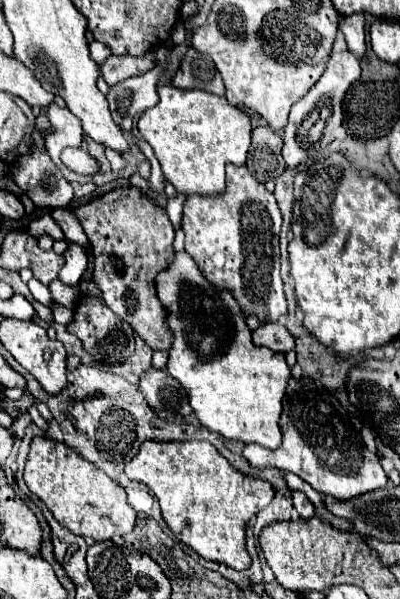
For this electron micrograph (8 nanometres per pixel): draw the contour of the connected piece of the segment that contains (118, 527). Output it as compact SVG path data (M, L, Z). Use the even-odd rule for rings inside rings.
M35 437L25 465L25 483L65 529L89 541L107 541L115 535L127 535L135 527L135 509L127 503L125 489L65 443Z

